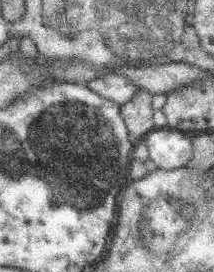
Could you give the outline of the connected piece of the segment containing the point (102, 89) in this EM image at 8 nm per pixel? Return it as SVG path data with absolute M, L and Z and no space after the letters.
M106 73L98 76L96 79L91 79L85 83L85 85L94 94L109 99L119 106L132 98L134 91L138 89L134 86L134 83L127 81L123 75L116 73Z

